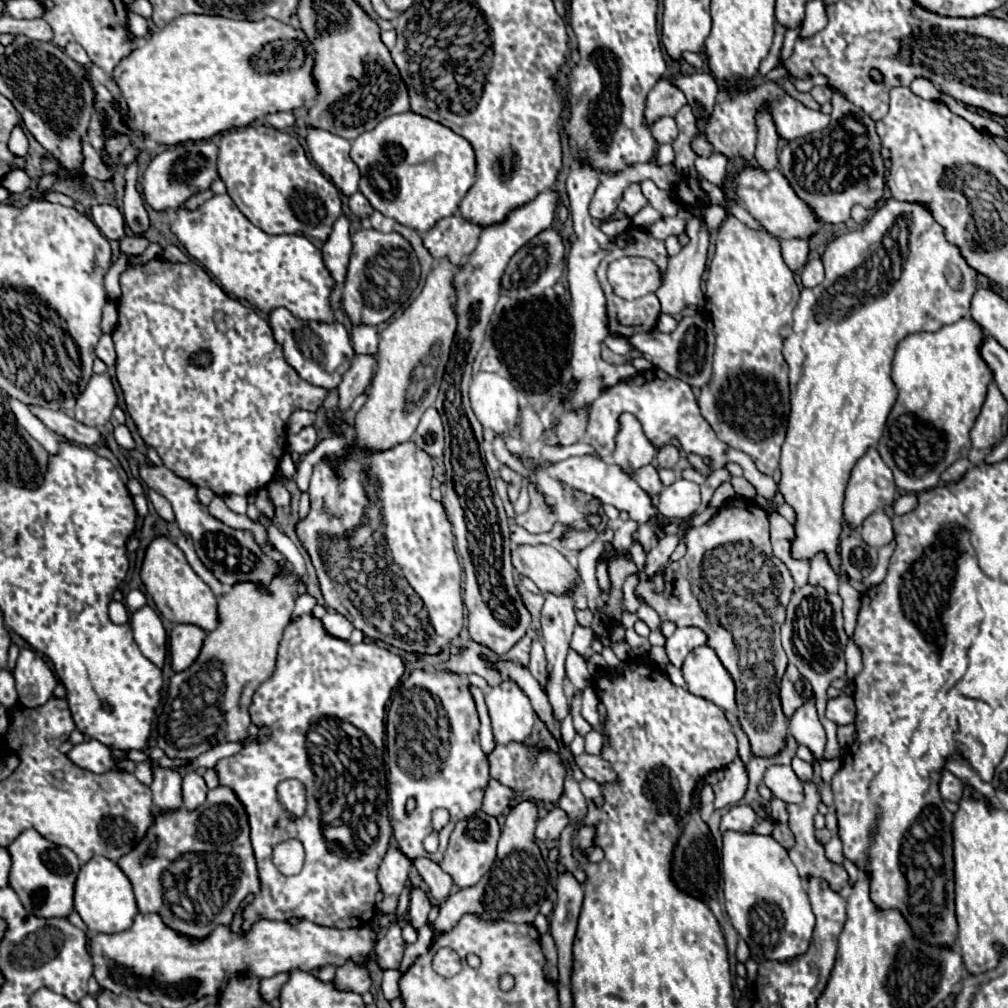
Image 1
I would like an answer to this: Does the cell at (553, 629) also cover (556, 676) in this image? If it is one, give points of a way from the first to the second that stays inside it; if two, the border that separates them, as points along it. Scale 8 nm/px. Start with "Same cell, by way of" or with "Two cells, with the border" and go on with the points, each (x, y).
Same cell, by way of (560, 653)

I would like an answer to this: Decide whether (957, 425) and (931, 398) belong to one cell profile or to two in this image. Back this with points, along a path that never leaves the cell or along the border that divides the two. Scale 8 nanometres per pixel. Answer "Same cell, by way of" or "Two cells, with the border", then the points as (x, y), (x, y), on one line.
Same cell, by way of (955, 403)

